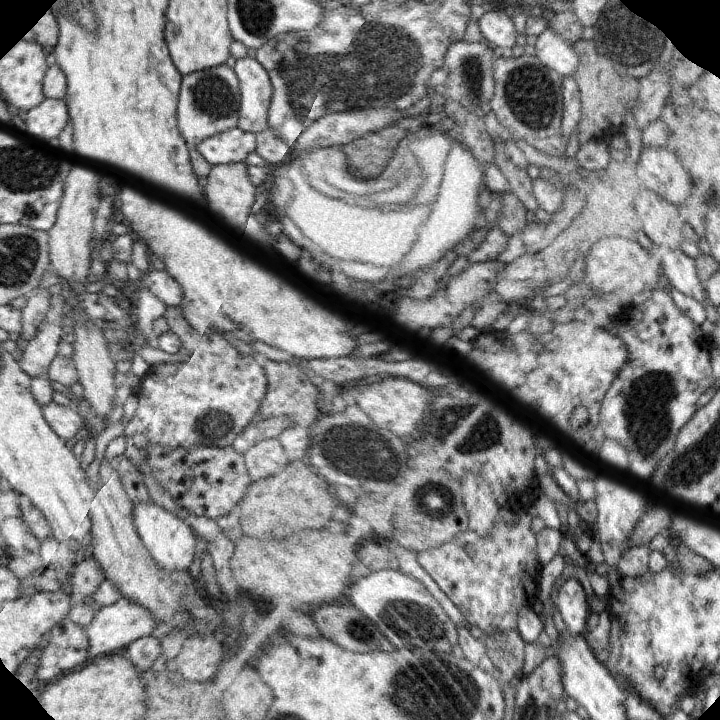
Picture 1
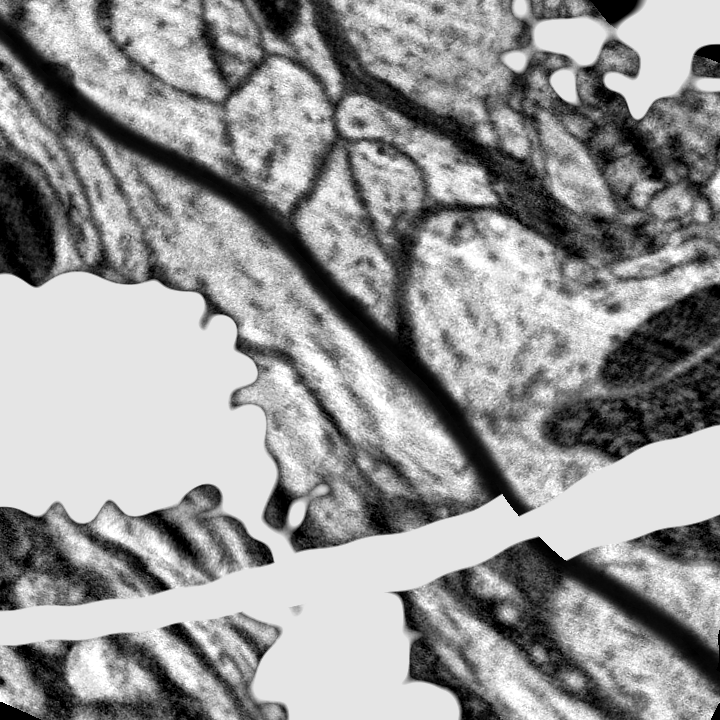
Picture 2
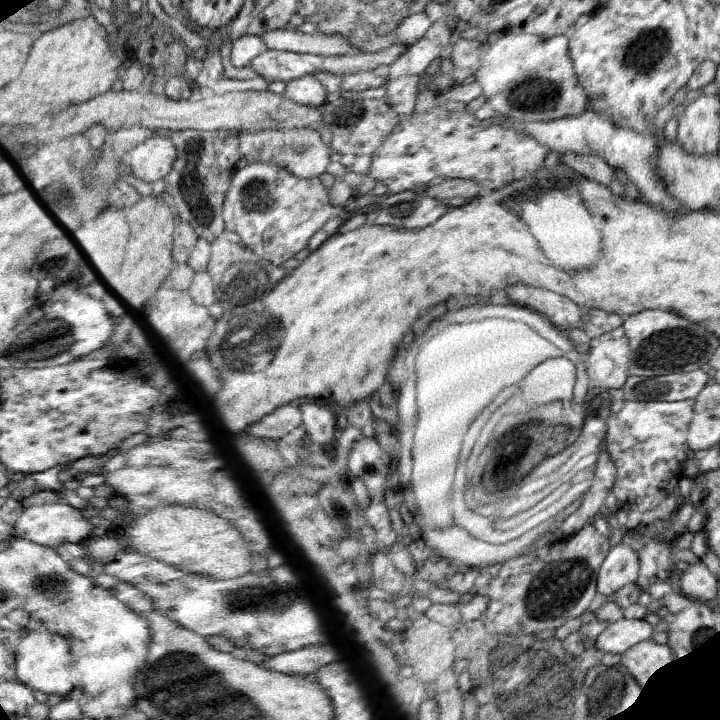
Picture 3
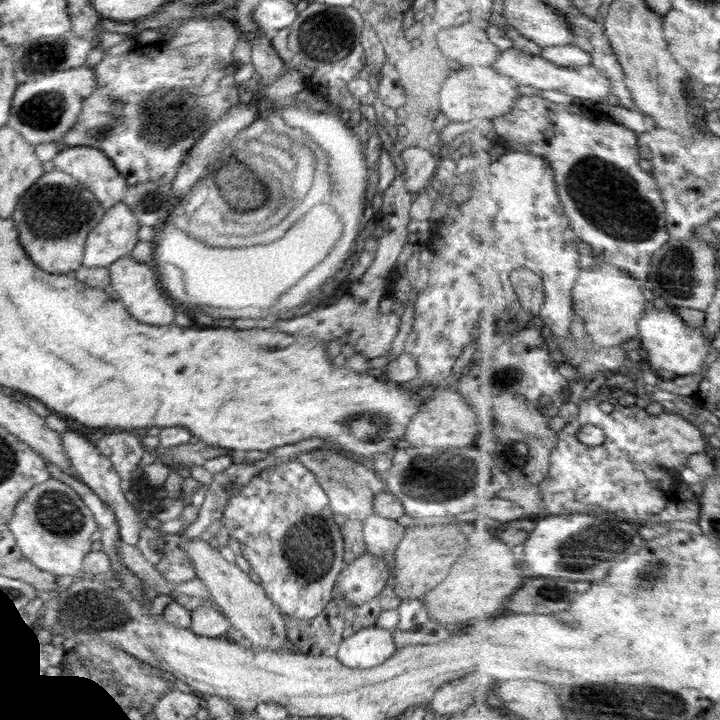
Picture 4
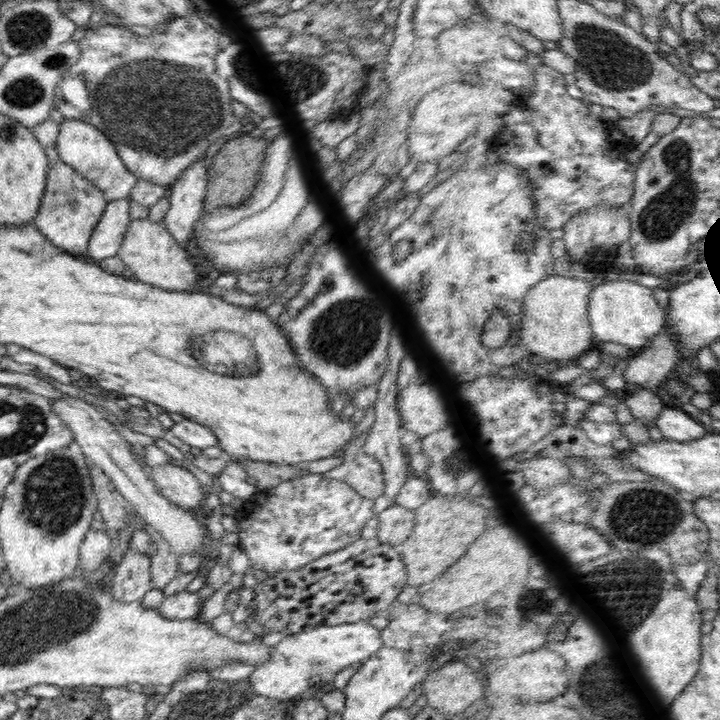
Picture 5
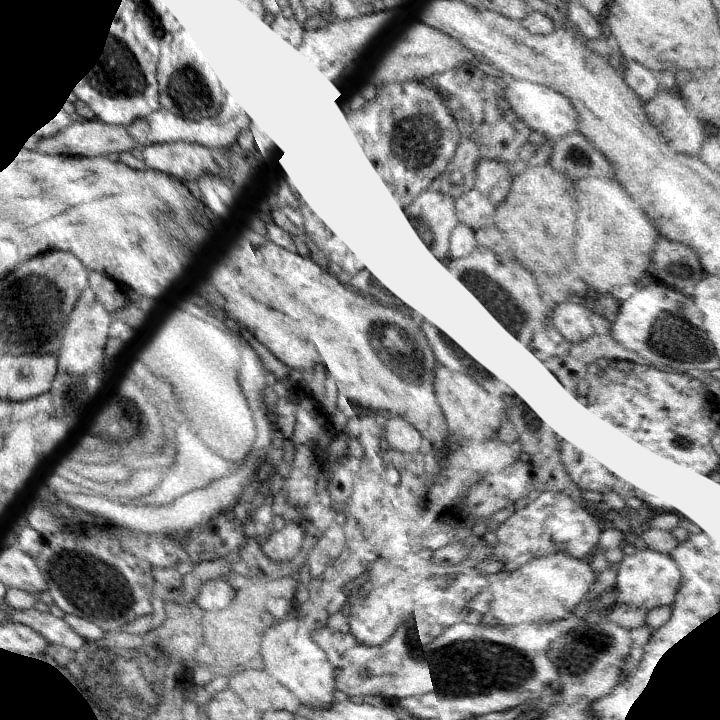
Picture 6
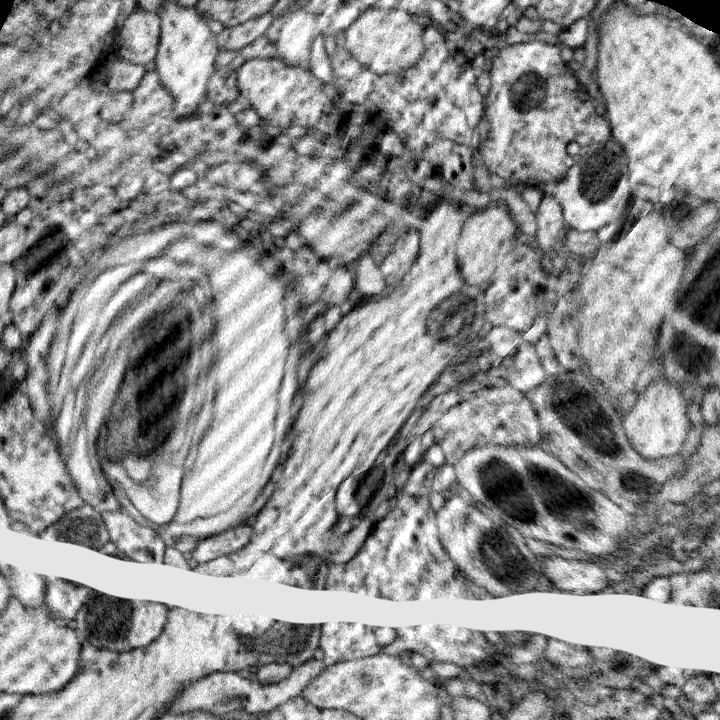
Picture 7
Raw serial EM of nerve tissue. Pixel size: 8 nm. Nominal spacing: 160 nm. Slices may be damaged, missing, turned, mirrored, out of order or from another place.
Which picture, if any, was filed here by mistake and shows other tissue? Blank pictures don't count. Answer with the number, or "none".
2

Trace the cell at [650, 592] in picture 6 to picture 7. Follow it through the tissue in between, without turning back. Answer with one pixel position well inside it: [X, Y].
[483, 4]

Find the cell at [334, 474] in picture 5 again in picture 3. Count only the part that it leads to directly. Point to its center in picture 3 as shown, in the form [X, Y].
[239, 276]

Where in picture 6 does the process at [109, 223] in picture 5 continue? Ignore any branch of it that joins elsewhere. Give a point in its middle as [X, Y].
[81, 351]

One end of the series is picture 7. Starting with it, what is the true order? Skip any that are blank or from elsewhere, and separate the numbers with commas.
7, 3, 6, 4, 1, 5

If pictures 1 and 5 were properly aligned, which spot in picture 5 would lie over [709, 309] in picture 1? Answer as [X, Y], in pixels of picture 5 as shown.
[584, 87]

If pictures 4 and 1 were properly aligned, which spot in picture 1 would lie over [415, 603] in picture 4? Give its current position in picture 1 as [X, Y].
[243, 547]

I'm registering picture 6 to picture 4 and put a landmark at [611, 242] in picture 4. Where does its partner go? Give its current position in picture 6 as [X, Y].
[489, 635]

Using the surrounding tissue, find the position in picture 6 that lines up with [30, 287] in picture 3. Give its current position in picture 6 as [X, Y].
[707, 292]

